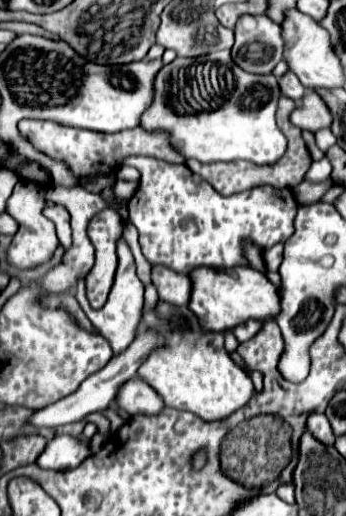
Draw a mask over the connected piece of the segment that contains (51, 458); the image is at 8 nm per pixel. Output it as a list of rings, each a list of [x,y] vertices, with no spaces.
[[[56,436],[46,444],[44,452],[38,456],[36,464],[44,470],[72,470],[80,466],[90,456],[88,444],[72,436]]]

